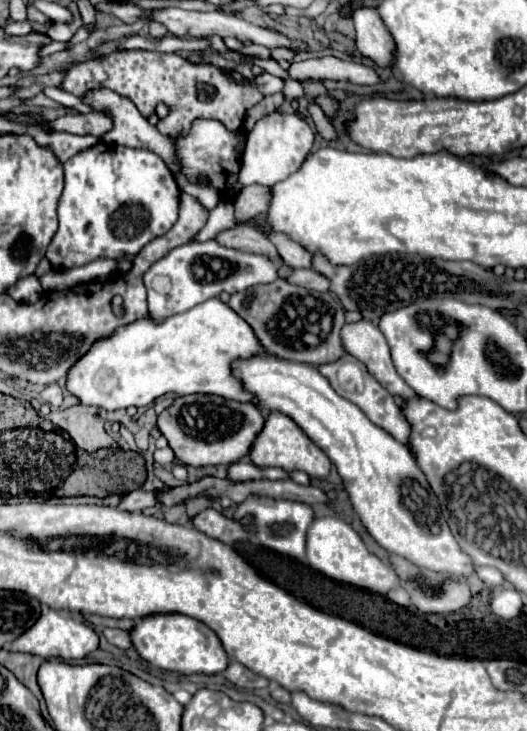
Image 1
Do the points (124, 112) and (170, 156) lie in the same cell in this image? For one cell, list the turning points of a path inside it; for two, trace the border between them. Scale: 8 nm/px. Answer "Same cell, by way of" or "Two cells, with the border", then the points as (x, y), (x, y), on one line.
Same cell, by way of (146, 132)

